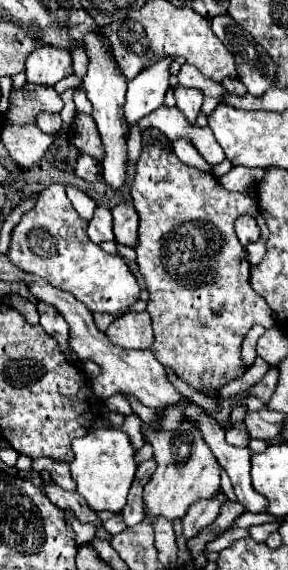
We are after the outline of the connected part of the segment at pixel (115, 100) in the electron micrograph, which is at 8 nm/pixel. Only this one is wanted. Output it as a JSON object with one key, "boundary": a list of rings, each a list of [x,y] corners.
{"boundary":[[[90,34],[90,38],[86,38],[88,44],[88,74],[82,82],[82,88],[88,94],[88,100],[92,102],[94,110],[92,110],[92,118],[98,124],[98,132],[102,136],[102,144],[104,144],[104,158],[100,162],[102,166],[102,180],[112,188],[112,190],[122,190],[122,186],[126,184],[126,164],[128,164],[128,122],[124,118],[124,94],[126,94],[126,76],[120,74],[118,64],[114,62],[112,50],[110,50],[110,42],[98,42],[98,38],[94,38]]]}

